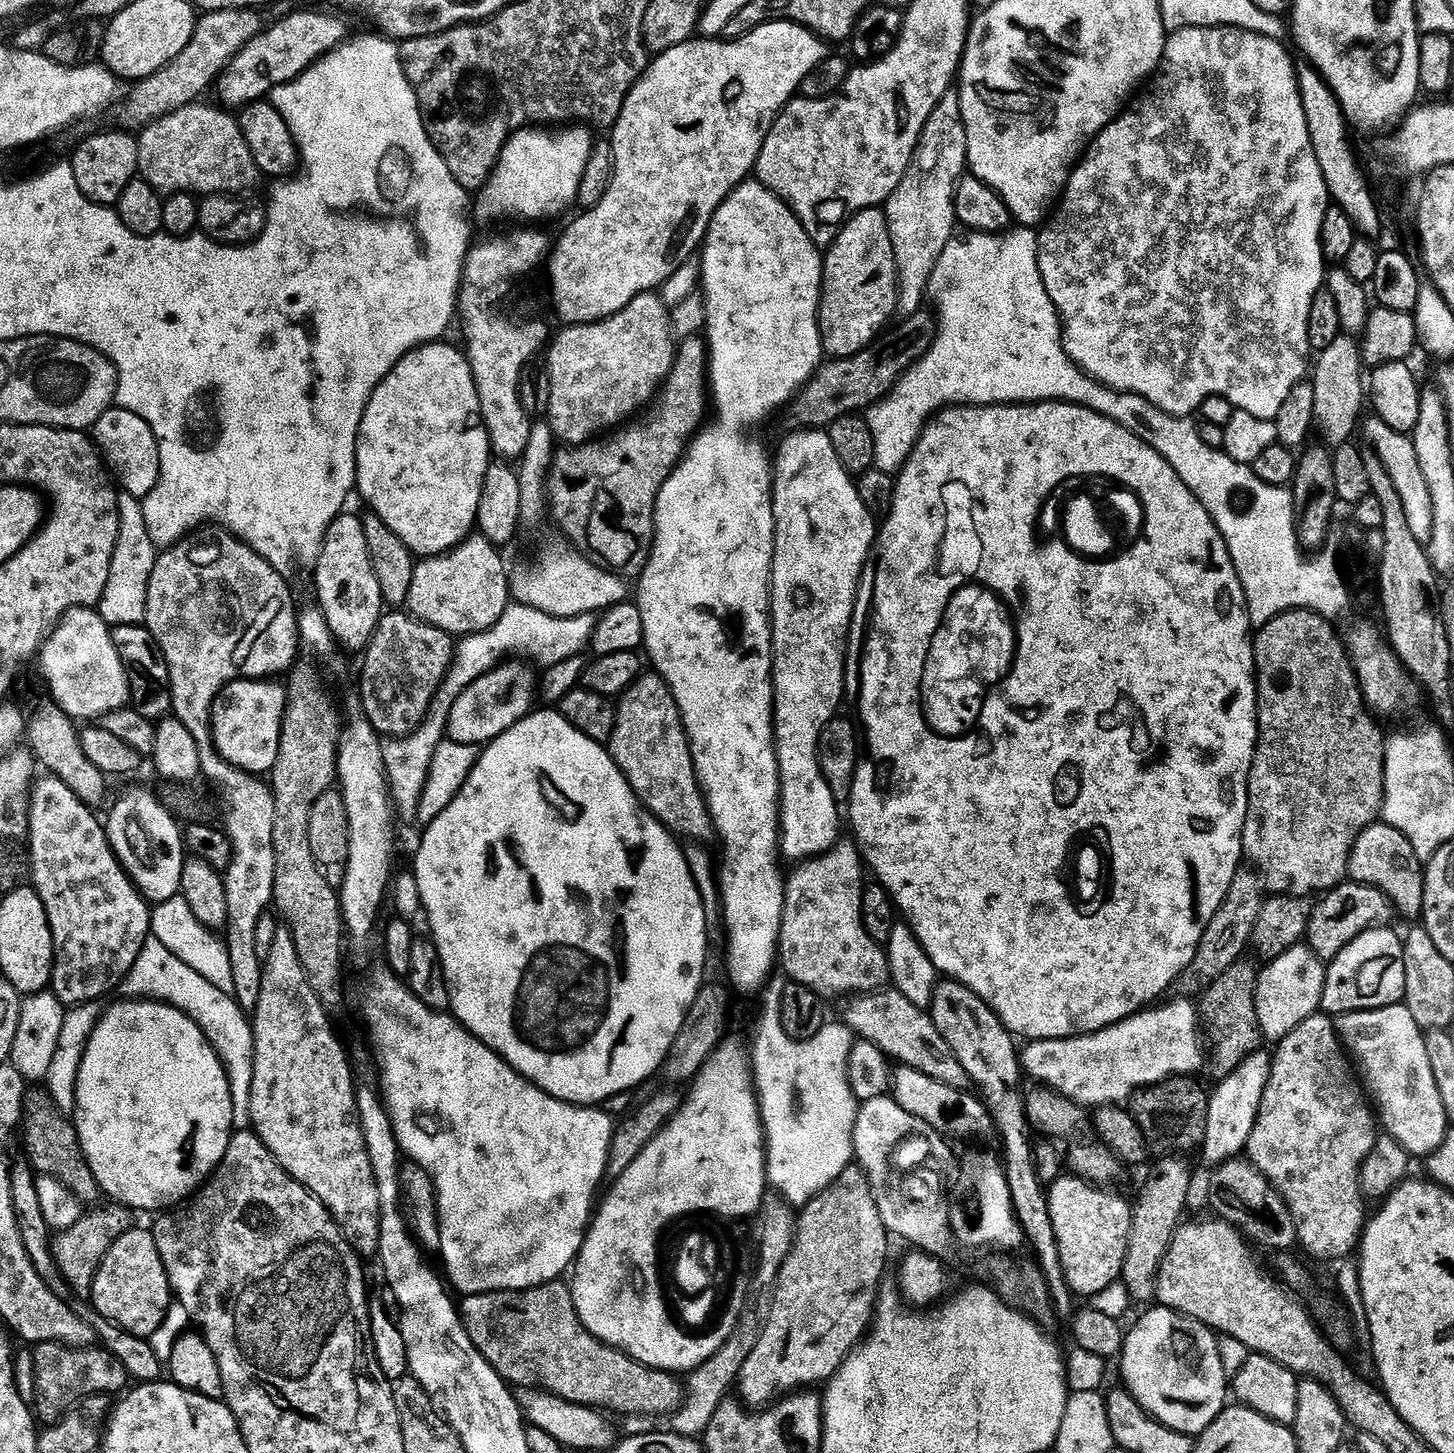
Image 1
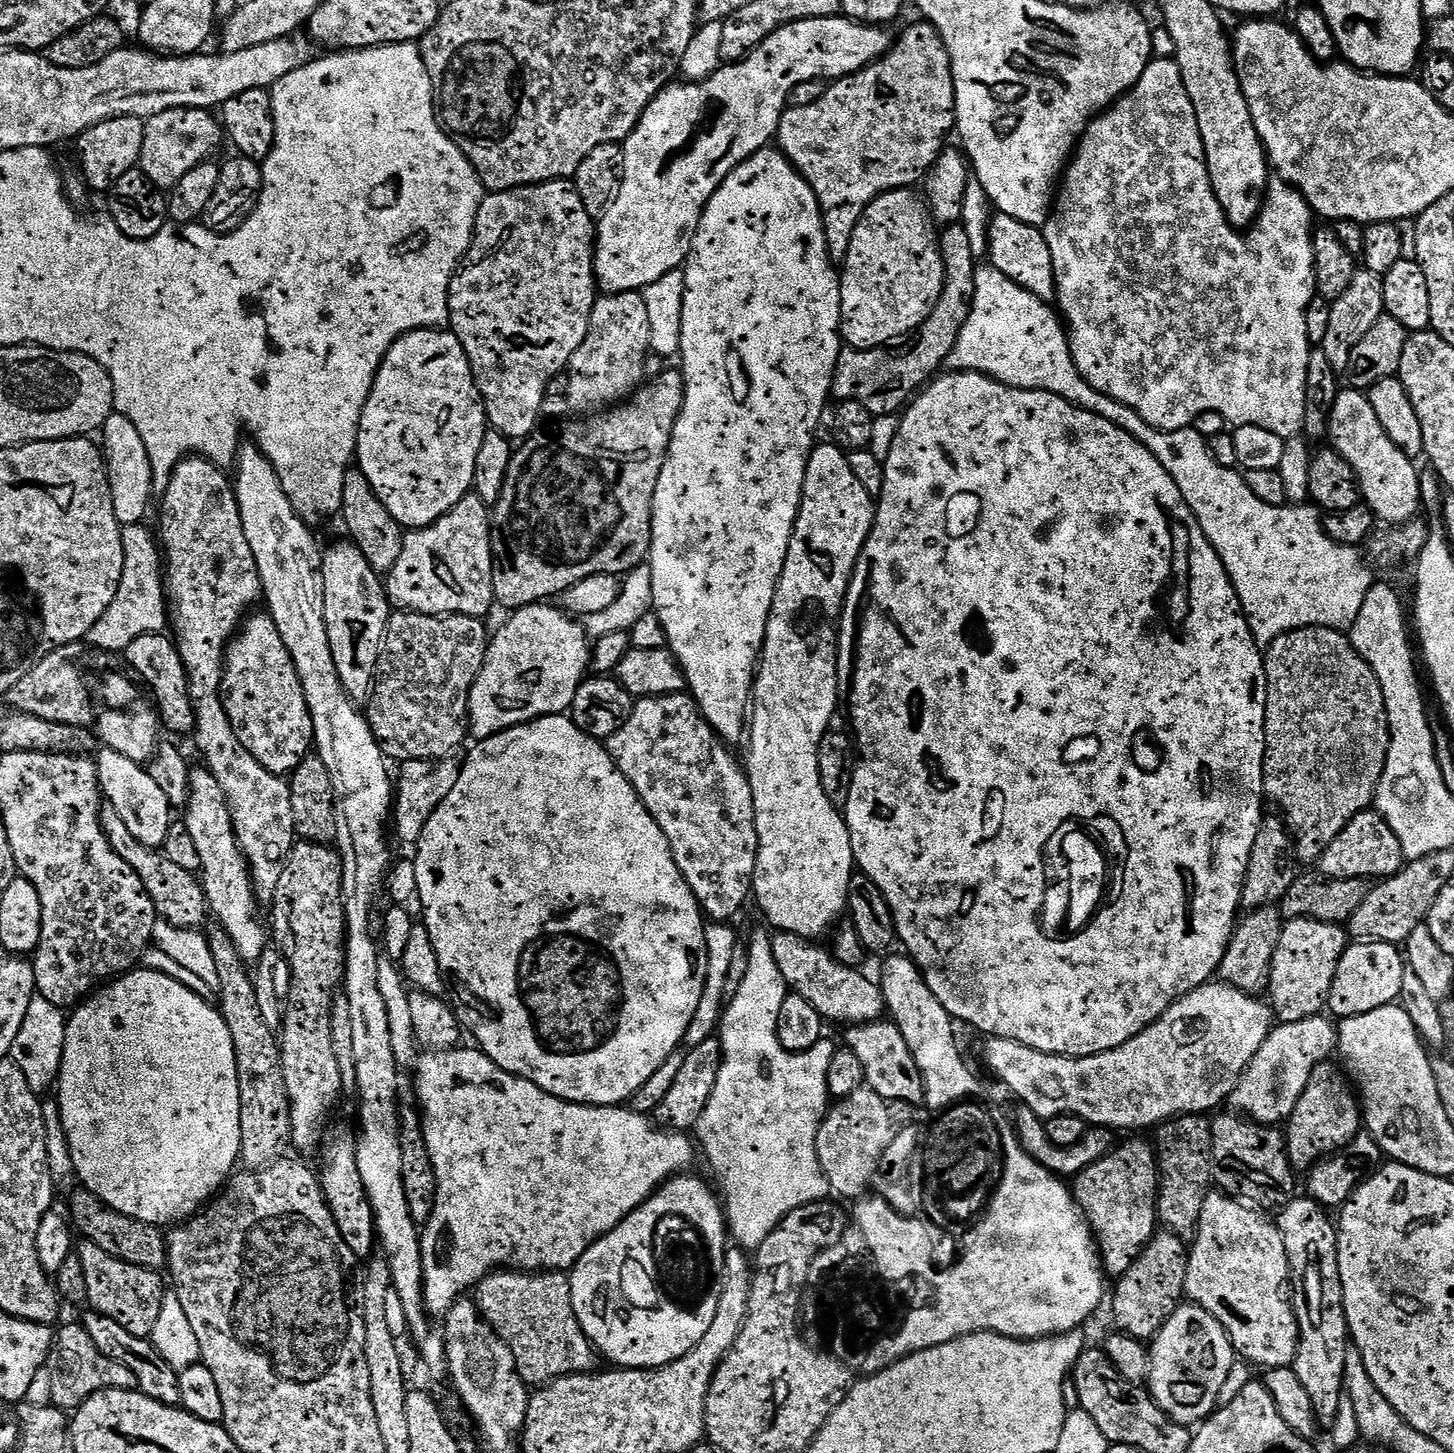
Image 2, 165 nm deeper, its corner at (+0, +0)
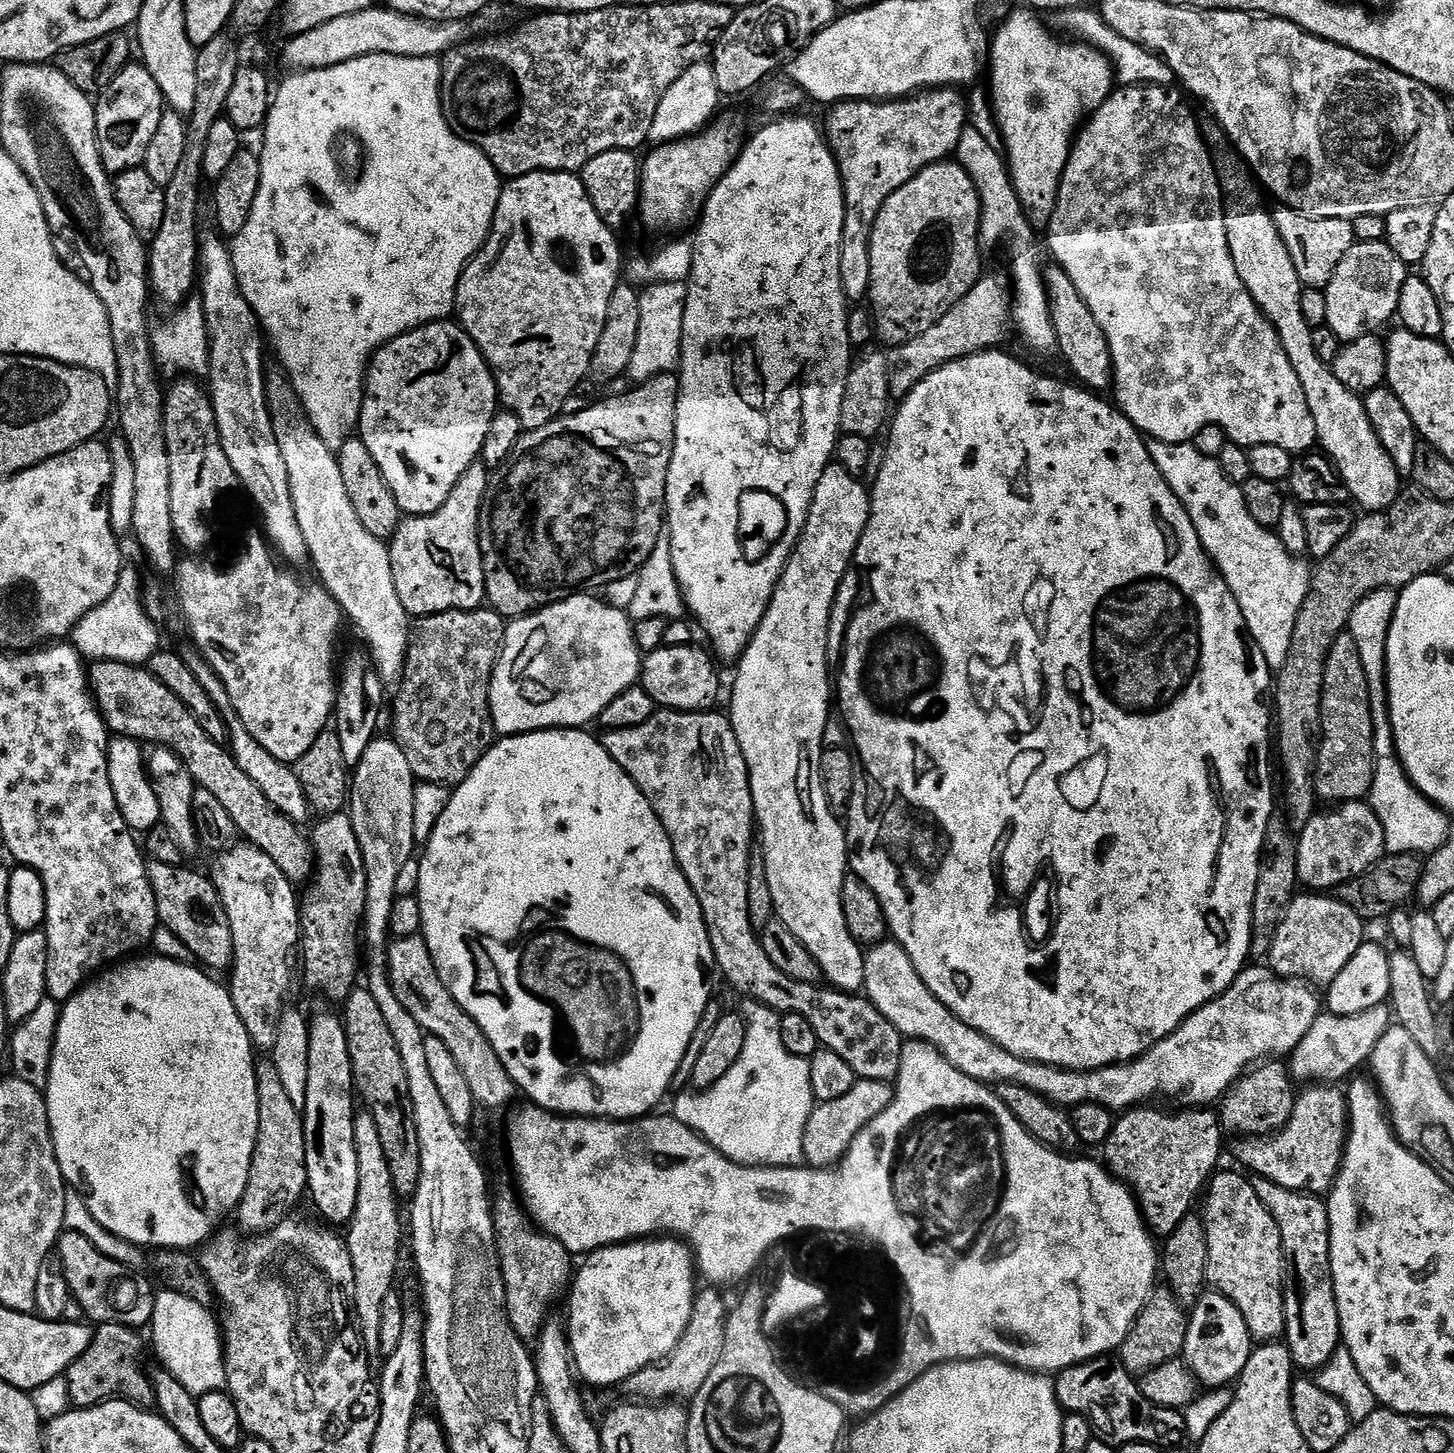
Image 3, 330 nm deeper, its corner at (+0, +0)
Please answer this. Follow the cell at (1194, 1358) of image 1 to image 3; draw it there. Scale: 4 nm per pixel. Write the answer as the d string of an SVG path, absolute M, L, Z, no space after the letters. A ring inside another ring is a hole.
M1205 1291L1204 1297L1196 1303L1195 1308L1191 1309L1188 1318L1182 1359L1197 1381L1203 1387L1205 1384L1204 1388L1208 1390L1222 1388L1239 1380L1254 1347L1252 1335L1248 1333L1246 1326L1246 1318L1232 1320L1232 1336L1212 1336L1212 1332L1220 1332L1220 1328L1224 1328L1224 1324L1220 1324L1220 1320L1224 1320L1226 1301L1228 1299L1218 1291ZM1208 1312L1212 1312L1212 1320L1208 1320ZM1204 1336L1212 1336L1212 1340L1204 1340ZM1204 1344L1208 1344L1208 1348L1212 1348L1212 1352L1204 1352Z

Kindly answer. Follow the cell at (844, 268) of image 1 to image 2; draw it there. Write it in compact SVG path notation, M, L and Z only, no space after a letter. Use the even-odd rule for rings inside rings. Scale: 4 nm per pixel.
M898 188L895 192L883 192L862 214L858 226L854 226L854 234L850 238L850 250L842 261L842 271L839 273L840 335L843 343L849 348L882 348L899 341L901 338L907 337L909 334L915 333L920 325L924 323L925 318L932 313L936 303L940 301L940 296L944 292L944 259L940 253L938 225L933 220L927 203L919 195L917 196L908 188Z

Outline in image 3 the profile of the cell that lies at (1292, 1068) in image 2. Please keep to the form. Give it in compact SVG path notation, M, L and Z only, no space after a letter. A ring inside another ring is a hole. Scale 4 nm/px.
M1387 1003L1374 1006L1362 1014L1333 1016L1322 1014L1306 1030L1306 1038L1290 1053L1290 1071L1296 1082L1344 1082L1372 1058L1374 1046L1393 1027L1394 1013Z

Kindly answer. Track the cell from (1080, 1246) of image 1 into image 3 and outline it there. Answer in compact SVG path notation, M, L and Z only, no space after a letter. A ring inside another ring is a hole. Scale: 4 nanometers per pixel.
M1137 1106L1127 1109L1127 1111L1117 1119L1116 1125L1112 1128L1110 1138L1102 1146L1102 1152L1104 1152L1102 1160L1108 1171L1111 1172L1121 1184L1126 1184L1132 1189L1132 1194L1136 1197L1136 1203L1140 1205L1140 1212L1144 1215L1144 1223L1148 1225L1149 1229L1151 1229L1157 1237L1166 1238L1177 1226L1180 1225L1182 1218L1186 1218L1193 1209L1195 1209L1192 1207L1195 1206L1196 1199L1198 1199L1199 1196L1201 1199L1206 1185L1211 1181L1214 1173L1217 1171L1218 1165L1216 1165L1216 1163L1220 1160L1220 1147L1223 1146L1226 1136L1222 1131L1219 1115L1217 1115L1215 1111L1209 1110L1207 1107L1172 1110L1176 1112L1163 1112L1162 1109L1156 1107L1160 1106Z

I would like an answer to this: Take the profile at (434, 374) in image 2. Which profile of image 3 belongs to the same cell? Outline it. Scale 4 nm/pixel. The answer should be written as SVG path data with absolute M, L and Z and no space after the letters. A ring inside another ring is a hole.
M437 322L396 336L380 348L366 373L364 405L360 411L358 438L366 442L382 478L390 486L401 513L429 516L450 498L454 486L472 464L480 460L482 442L498 411L498 393L492 369L475 342L456 322Z

